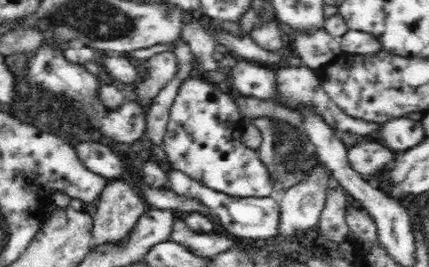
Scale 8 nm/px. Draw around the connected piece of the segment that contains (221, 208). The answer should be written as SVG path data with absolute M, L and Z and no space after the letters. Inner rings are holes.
M170 168L170 172L168 172L168 186L179 198L194 200L200 206L205 207L218 220L222 231L237 236L240 241L253 243L259 238L266 240L276 236L280 220L280 204L270 196L254 198L227 196L223 192L208 188L202 184L202 181L175 168Z

